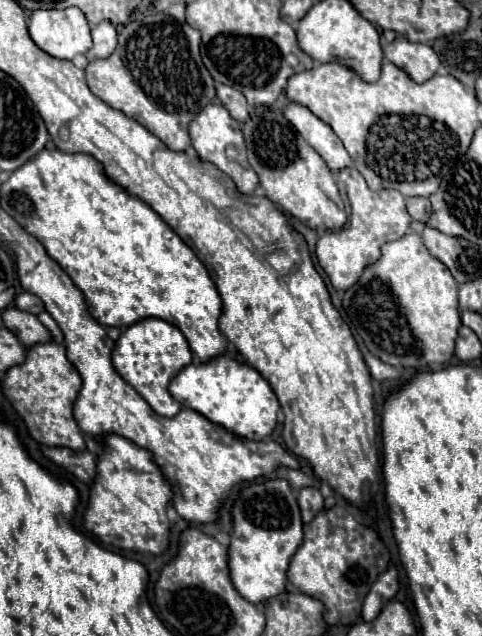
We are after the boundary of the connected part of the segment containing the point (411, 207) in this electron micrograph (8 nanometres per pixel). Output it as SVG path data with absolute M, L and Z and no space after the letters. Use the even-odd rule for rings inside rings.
M408 198L406 208L408 208L408 214L412 216L412 220L428 222L428 218L430 218L430 212L428 212L430 200L428 198Z

